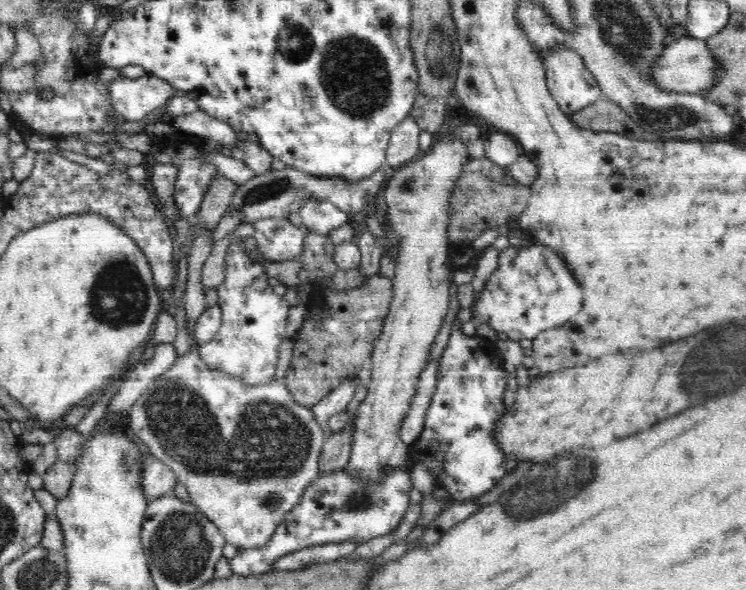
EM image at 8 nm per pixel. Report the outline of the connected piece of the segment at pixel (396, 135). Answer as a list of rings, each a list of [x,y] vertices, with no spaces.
[[[412,115],[401,120],[390,132],[388,148],[386,148],[386,166],[402,167],[404,164],[418,158],[422,153],[418,143],[421,128]]]

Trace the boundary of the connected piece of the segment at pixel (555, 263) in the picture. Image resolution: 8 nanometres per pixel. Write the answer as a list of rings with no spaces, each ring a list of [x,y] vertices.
[[[534,243],[526,247],[513,247],[509,245],[499,252],[498,267],[487,279],[479,298],[474,301],[474,317],[480,322],[492,326],[496,332],[504,332],[510,340],[522,340],[522,338],[534,339],[544,330],[554,329],[563,325],[579,312],[578,304],[582,304],[583,292],[578,292],[578,283],[570,280],[570,272],[562,268],[562,259],[554,256],[550,248],[534,248]]]

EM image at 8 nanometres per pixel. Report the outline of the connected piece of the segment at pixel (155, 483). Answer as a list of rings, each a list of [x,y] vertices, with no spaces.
[[[148,451],[143,452],[142,468],[142,487],[146,491],[148,502],[166,494],[174,495],[178,480],[170,468],[154,459]]]

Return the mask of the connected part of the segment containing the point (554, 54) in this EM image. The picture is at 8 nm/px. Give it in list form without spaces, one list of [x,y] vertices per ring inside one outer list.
[[[546,49],[541,59],[546,72],[547,87],[564,114],[569,116],[604,97],[597,81],[586,69],[585,62],[576,49]]]

